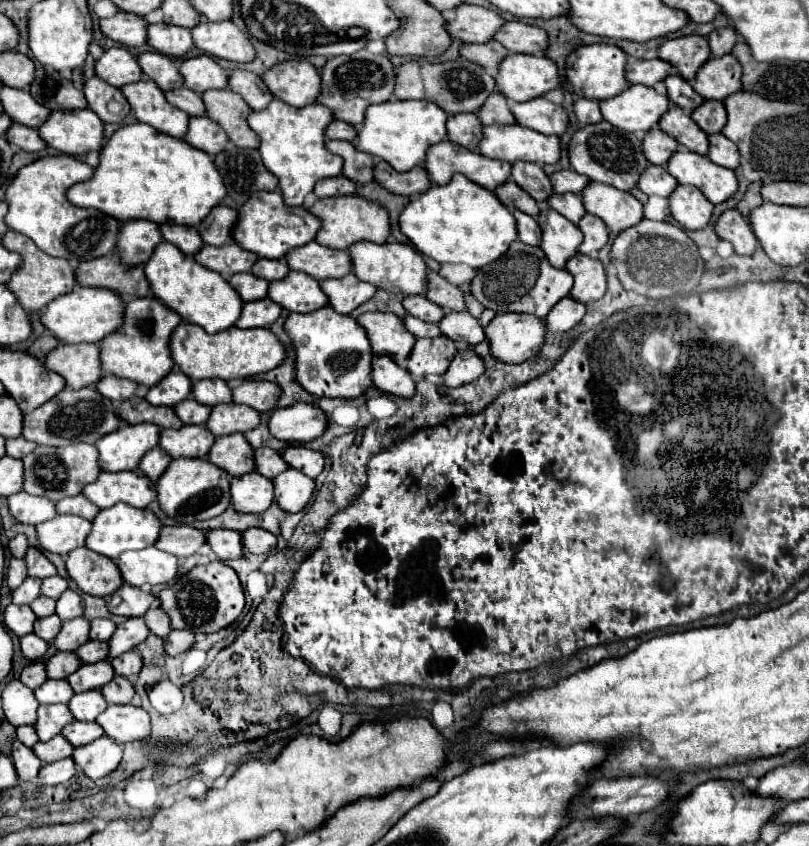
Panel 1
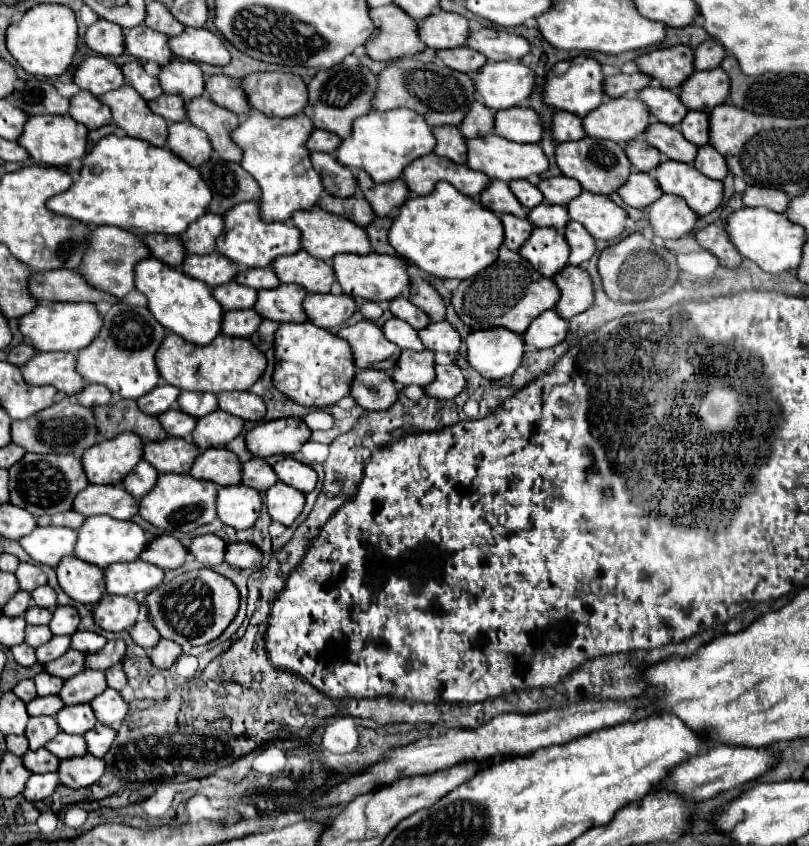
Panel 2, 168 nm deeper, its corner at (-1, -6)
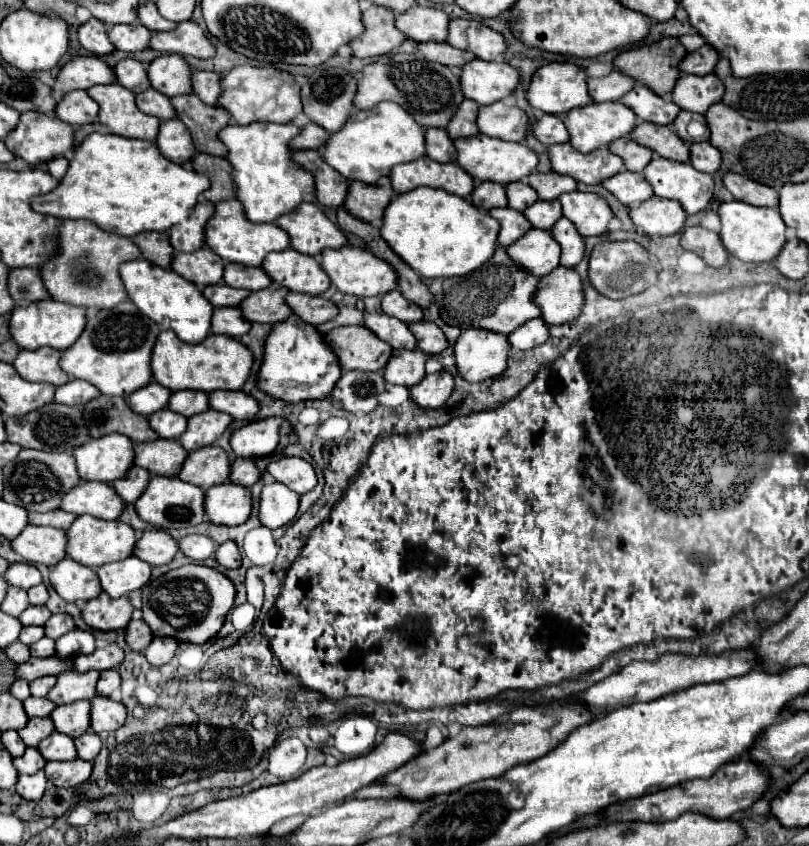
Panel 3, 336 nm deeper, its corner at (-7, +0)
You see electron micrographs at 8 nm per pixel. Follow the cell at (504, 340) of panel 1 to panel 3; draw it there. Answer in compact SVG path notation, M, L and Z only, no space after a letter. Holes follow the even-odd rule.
M470 328L458 336L454 346L458 374L468 382L496 378L506 370L508 352L506 336Z

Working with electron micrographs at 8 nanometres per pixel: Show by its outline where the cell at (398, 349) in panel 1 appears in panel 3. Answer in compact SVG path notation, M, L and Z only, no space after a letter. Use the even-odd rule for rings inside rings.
M338 326L324 334L324 342L334 350L344 370L380 372L392 354L390 344L378 340L364 326Z

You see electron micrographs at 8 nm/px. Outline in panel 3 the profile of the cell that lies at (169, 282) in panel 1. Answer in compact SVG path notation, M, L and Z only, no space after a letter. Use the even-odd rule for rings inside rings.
M142 258L120 264L120 276L122 276L128 298L136 304L136 308L144 316L154 320L160 328L168 328L176 332L176 336L188 344L198 344L210 334L210 318L212 318L214 308L202 296L202 292L194 288L192 282L184 280L176 272L154 266Z

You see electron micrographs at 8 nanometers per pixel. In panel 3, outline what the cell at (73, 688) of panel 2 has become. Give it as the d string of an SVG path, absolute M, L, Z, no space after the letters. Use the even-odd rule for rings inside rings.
M62 672L58 674L56 686L48 692L48 698L56 704L72 704L76 700L92 700L96 682L98 682L98 672Z

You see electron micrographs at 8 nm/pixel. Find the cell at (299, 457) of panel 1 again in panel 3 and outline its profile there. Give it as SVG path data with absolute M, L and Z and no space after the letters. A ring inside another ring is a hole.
M274 458L268 466L266 472L276 480L282 482L284 486L288 486L290 490L298 492L300 496L310 492L316 486L316 474L312 464L308 464L302 458Z

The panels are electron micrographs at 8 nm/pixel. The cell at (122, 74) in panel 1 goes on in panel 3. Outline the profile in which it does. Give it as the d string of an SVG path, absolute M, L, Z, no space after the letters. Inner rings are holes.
M86 56L74 58L68 64L64 64L52 88L68 94L72 90L88 90L96 84L112 84L114 80L114 70L108 64L104 64L96 56Z

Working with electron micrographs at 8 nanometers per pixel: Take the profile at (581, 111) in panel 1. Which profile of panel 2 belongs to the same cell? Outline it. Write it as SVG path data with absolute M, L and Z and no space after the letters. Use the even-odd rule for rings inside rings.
M556 112L554 120L552 120L552 132L556 142L566 142L566 140L580 140L584 138L584 126L582 126L582 118L576 114L568 114L568 112Z

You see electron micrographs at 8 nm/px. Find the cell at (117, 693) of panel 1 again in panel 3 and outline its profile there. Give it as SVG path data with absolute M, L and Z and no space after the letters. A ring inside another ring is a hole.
M96 696L96 700L92 700L90 704L90 732L108 736L126 722L126 708L122 702L112 702L110 698Z

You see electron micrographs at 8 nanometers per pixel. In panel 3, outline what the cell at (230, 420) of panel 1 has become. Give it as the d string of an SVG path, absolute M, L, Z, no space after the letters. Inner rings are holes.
M206 410L202 414L190 416L186 432L180 436L180 444L182 448L186 448L186 452L210 446L218 440L218 436L226 430L230 422L230 416L216 410Z

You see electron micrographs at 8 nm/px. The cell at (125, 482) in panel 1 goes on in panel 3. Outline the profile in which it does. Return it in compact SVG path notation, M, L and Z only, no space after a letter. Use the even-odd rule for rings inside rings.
M80 482L62 498L60 510L72 512L76 516L90 514L102 520L118 520L122 514L124 500L114 492L110 484Z

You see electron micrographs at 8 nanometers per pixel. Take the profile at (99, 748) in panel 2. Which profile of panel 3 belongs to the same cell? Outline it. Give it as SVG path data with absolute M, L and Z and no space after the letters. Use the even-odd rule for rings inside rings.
M86 732L86 734L82 734L80 738L74 740L74 746L76 746L76 752L78 752L80 760L92 762L102 748L102 740L94 732Z

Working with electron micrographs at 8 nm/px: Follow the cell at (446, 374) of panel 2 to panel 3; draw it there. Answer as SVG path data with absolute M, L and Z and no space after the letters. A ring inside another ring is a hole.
M436 372L422 378L410 388L410 400L418 408L440 408L452 394L454 378L448 372Z

